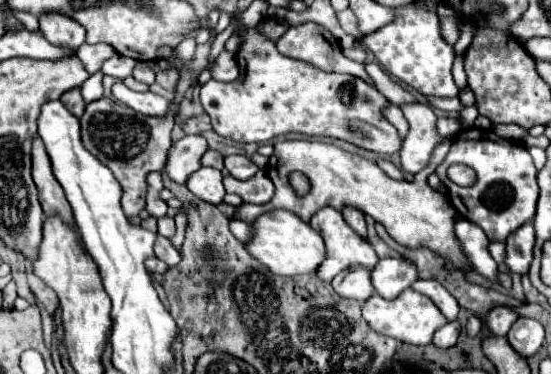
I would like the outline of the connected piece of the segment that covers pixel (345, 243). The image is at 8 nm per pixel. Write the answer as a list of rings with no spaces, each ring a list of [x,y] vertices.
[[[322,208],[318,210],[312,220],[310,220],[310,226],[324,238],[324,244],[326,244],[326,260],[318,266],[318,272],[314,276],[318,276],[318,280],[322,282],[330,282],[338,272],[350,268],[350,266],[364,266],[364,268],[374,268],[374,264],[378,262],[378,256],[374,252],[374,248],[362,240],[342,218],[342,214],[334,208]]]

